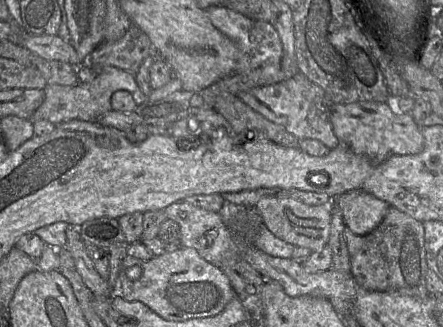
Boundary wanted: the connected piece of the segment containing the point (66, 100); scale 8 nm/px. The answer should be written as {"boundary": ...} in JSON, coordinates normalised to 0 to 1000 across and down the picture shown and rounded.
{"boundary":[[[237,202],[219,214],[219,229],[205,251],[176,251],[169,263],[104,257],[97,275],[102,281],[102,303],[70,355],[72,373],[108,367],[124,382],[158,367],[214,373],[230,349],[255,339],[251,297],[257,281],[271,275],[291,281],[305,300],[312,321],[330,309],[330,297],[307,260],[302,229],[255,202]]]}

